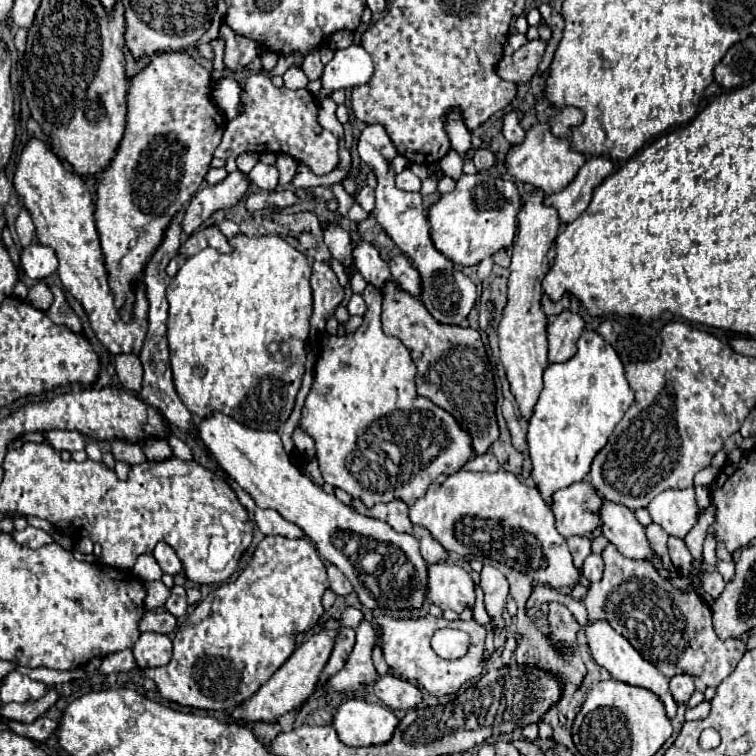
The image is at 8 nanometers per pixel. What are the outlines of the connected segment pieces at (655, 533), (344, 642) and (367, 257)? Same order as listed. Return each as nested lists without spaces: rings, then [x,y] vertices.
[[[651,523],[651,525],[647,527],[647,541],[649,541],[649,545],[651,545],[653,555],[657,555],[657,557],[661,559],[663,567],[665,567],[671,575],[677,575],[679,571],[677,571],[677,567],[673,565],[673,561],[671,561],[671,557],[669,557],[669,553],[667,553],[667,537],[669,537],[669,535],[667,535],[659,525],[655,525],[655,523]]]
[[[341,627],[339,629],[339,635],[335,639],[335,647],[333,647],[333,653],[325,665],[325,671],[329,675],[335,675],[343,669],[349,653],[353,651],[353,645],[355,645],[355,631],[351,627]]]
[[[367,241],[359,243],[353,251],[353,257],[355,257],[357,271],[373,287],[383,289],[387,281],[393,281],[393,275],[391,275],[387,263],[379,257],[379,251],[371,243],[367,243]]]

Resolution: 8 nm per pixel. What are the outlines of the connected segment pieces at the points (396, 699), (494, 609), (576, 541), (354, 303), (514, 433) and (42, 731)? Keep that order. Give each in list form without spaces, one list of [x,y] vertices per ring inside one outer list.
[[[389,673],[373,683],[373,693],[379,697],[381,703],[399,711],[413,709],[421,701],[421,691],[415,685]]]
[[[485,565],[481,571],[479,585],[485,593],[485,609],[487,609],[487,615],[491,617],[491,627],[505,629],[503,611],[505,611],[505,601],[509,597],[509,583],[505,581],[505,575],[499,569]]]
[[[569,537],[567,539],[567,545],[569,545],[569,551],[573,555],[573,563],[577,569],[583,567],[583,561],[585,557],[591,553],[591,541],[587,537]]]
[[[353,293],[351,299],[349,299],[347,309],[349,309],[349,315],[363,315],[365,313],[365,301],[363,301],[363,297],[359,293]]]
[[[513,419],[513,421],[509,421],[507,425],[509,425],[511,437],[513,437],[513,447],[515,447],[515,449],[519,449],[523,455],[527,455],[527,435],[525,435],[525,431],[521,429],[519,421],[517,421],[517,419]]]
[[[3,717],[3,723],[17,735],[23,735],[23,737],[29,737],[33,741],[45,741],[57,727],[55,721],[47,719],[47,717],[39,717],[37,721],[33,723],[19,723],[19,721],[11,721],[11,719],[5,719]]]

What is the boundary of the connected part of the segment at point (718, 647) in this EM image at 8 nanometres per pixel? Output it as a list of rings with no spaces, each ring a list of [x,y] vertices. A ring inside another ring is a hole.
[[[607,545],[601,553],[603,561],[605,561],[605,573],[603,579],[599,583],[593,583],[589,587],[587,597],[583,599],[585,607],[587,607],[587,599],[603,599],[599,603],[599,607],[593,607],[595,611],[599,611],[599,617],[605,611],[605,617],[609,621],[609,625],[621,633],[641,655],[643,659],[647,659],[649,663],[653,663],[665,677],[673,677],[679,673],[691,675],[695,677],[695,687],[697,691],[705,691],[707,687],[717,687],[727,675],[733,673],[733,669],[737,667],[737,663],[741,661],[741,657],[747,651],[747,645],[743,639],[721,639],[715,629],[713,629],[713,621],[711,621],[711,607],[695,593],[695,589],[689,585],[687,589],[675,589],[671,579],[663,577],[651,559],[643,559],[643,561],[635,561],[635,559],[627,559],[623,555],[619,555],[619,551],[615,549],[615,545]],[[665,591],[671,595],[673,603],[679,607],[683,619],[681,631],[677,631],[679,635],[671,635],[671,625],[675,627],[675,623],[671,623],[671,619],[665,619]]]

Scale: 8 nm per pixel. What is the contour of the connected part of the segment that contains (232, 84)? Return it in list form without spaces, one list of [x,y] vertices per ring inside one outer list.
[[[217,79],[217,89],[213,89],[213,97],[217,97],[217,107],[225,113],[227,119],[237,117],[239,113],[239,93],[241,85],[233,79]]]

